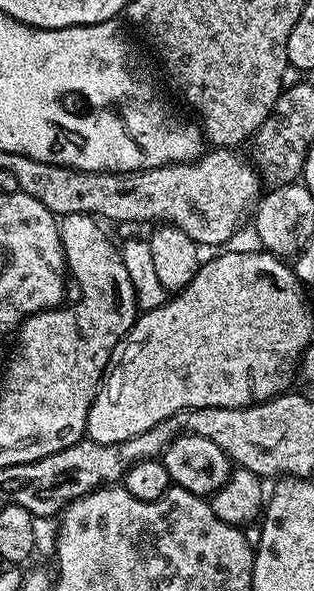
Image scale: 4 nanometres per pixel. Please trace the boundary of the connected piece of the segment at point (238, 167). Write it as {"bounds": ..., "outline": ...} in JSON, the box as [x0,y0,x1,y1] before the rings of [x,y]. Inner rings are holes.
{"bounds":[23,148,263,247],"outline":[[[213,148],[202,153],[194,162],[177,162],[168,166],[137,170],[133,174],[104,174],[103,172],[86,172],[72,170],[66,166],[46,166],[44,162],[33,162],[31,168],[23,174],[23,190],[33,195],[48,208],[54,216],[69,213],[85,213],[106,218],[109,222],[153,222],[152,224],[168,224],[187,232],[198,247],[224,247],[229,237],[241,226],[245,213],[258,201],[263,190],[261,176],[257,167],[248,157],[245,158],[233,148]]]}

